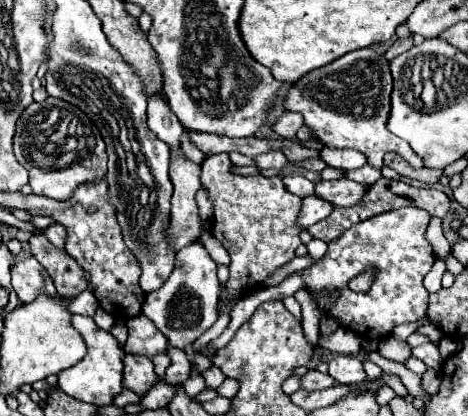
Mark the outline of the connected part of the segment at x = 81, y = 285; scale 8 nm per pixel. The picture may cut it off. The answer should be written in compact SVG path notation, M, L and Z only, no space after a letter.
M33 235L29 239L31 255L45 267L51 275L57 295L61 299L75 299L79 293L87 289L85 271L69 257L67 251L53 247L43 235Z

